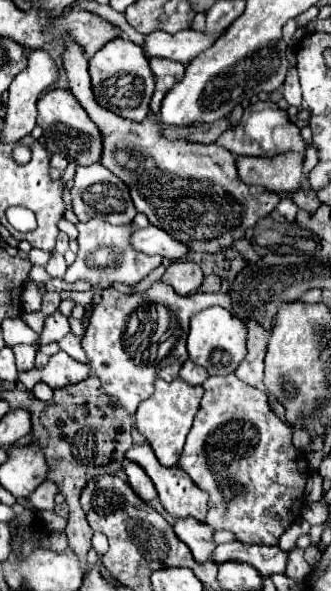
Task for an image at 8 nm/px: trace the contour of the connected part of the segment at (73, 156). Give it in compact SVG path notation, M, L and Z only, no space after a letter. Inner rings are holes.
M53 89L49 93L45 93L39 101L37 101L37 109L39 109L39 117L37 117L37 125L43 129L43 137L45 137L45 149L51 153L59 153L63 155L71 165L93 165L101 161L101 151L103 151L103 135L99 133L99 127L89 121L85 109L79 105L79 101L75 101L75 97L65 91L65 89Z

